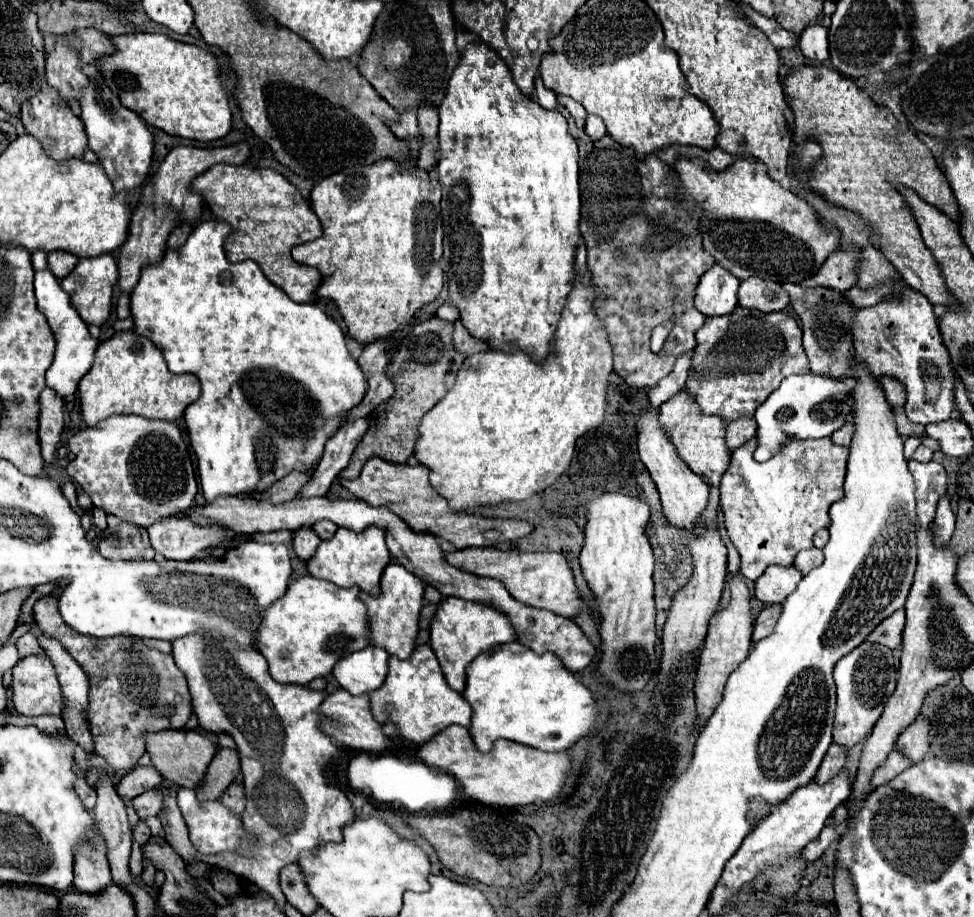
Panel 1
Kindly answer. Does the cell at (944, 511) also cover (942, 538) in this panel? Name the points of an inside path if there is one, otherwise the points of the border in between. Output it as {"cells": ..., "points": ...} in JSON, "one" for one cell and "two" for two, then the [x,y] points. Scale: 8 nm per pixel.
{"cells":"one","points":[[946,533]]}

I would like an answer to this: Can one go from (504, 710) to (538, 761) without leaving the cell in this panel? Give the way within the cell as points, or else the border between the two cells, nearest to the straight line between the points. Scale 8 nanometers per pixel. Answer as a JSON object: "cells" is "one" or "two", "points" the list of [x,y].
{"cells":"two","points":[[469,728],[476,747],[483,752],[491,751],[495,742],[501,738],[516,741],[516,743],[541,749],[545,752],[566,750]]}

